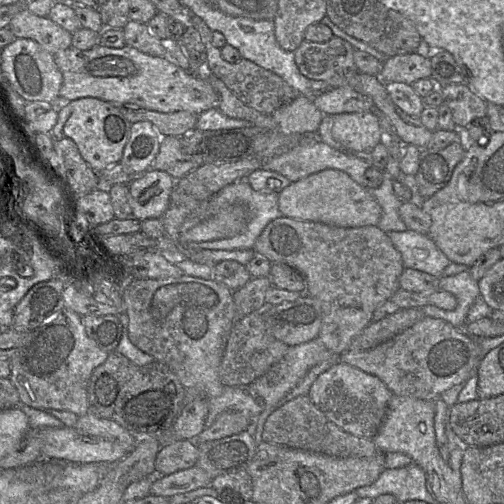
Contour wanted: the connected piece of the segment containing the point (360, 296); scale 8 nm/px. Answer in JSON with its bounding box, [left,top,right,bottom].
[253,216,405,354]

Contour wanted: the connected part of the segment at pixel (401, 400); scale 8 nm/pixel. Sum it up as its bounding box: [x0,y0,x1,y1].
[373,395,462,503]

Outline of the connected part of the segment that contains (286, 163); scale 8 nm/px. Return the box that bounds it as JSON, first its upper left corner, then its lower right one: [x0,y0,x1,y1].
[261,139,370,186]

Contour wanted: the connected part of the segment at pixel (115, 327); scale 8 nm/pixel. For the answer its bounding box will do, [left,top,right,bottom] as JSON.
[82,315,122,352]

